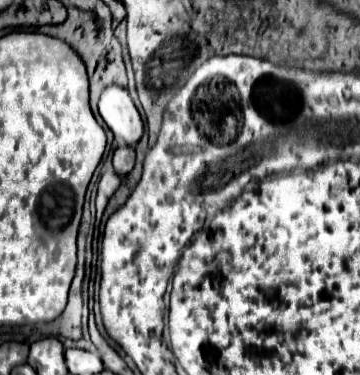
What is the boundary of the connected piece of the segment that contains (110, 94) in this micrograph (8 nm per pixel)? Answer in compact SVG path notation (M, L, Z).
M107 86L99 100L99 114L115 134L127 146L135 146L143 136L143 120L125 88Z

